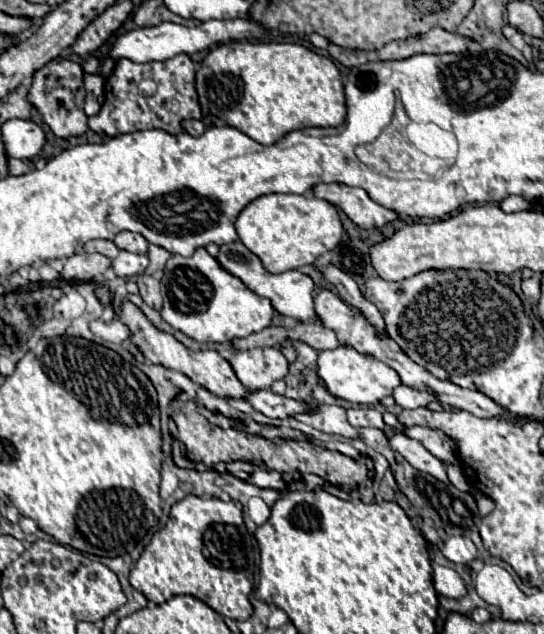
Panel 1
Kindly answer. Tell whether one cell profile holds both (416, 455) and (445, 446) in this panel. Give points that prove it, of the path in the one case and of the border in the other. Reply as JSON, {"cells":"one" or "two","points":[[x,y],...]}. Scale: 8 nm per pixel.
{"cells":"two","points":[[388,438],[402,433],[415,441],[419,441],[429,453],[435,455],[446,466]]}

